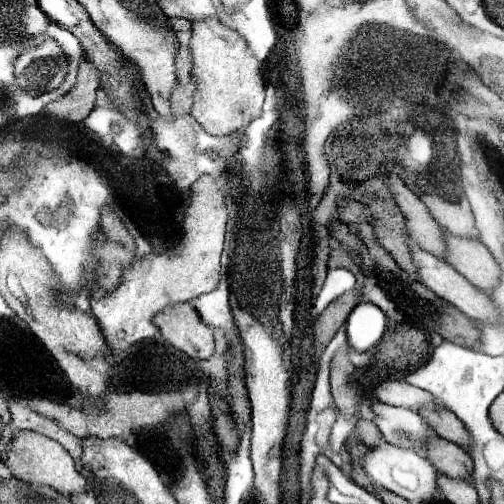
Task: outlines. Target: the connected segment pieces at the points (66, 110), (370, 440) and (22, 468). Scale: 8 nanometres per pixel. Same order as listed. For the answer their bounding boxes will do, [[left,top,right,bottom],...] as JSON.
[[45,56,99,122],[357,420,383,446],[3,430,87,496]]

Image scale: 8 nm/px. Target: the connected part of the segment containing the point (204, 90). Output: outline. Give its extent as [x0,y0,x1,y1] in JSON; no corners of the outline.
[191,18,265,136]

